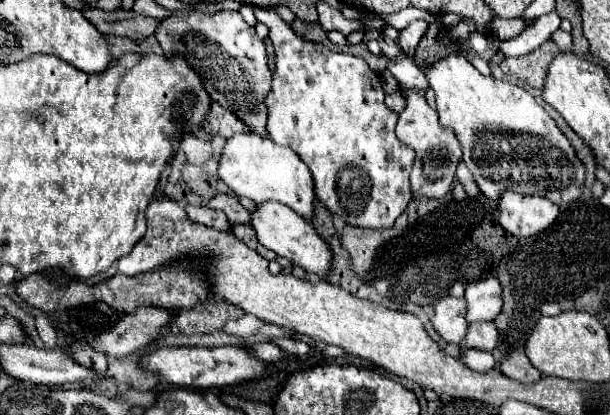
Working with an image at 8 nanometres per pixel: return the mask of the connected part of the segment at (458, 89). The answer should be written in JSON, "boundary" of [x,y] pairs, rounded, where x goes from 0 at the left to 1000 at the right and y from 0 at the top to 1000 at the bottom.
{"boundary":[[[674,51],[654,75],[651,108],[700,186],[703,210],[716,234],[720,292],[730,306],[746,306],[759,354],[759,388],[779,427],[789,465],[802,480],[818,480],[821,460],[848,460],[903,480],[913,494],[949,480],[959,436],[959,402],[943,378],[933,335],[920,320],[900,272],[877,234],[811,186],[789,181],[759,133],[743,128],[707,157],[684,152],[680,118],[700,80],[700,51]]]}

